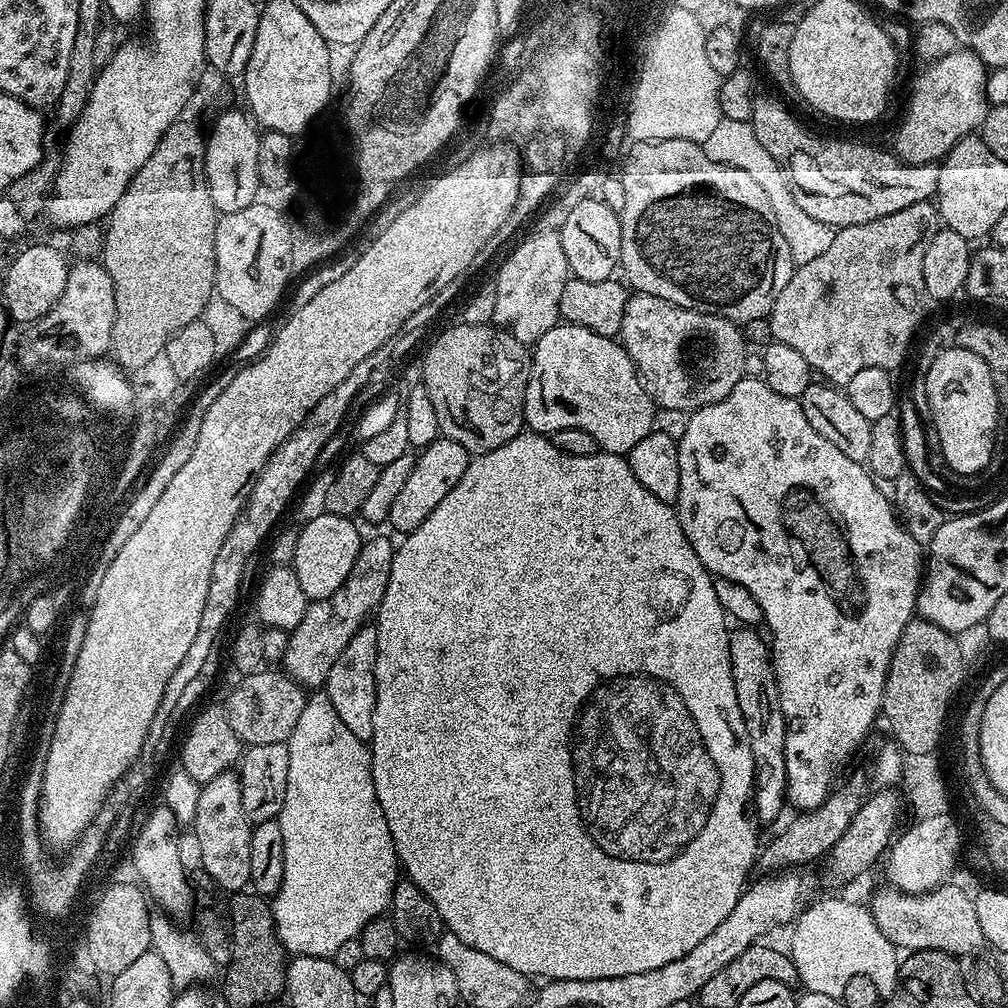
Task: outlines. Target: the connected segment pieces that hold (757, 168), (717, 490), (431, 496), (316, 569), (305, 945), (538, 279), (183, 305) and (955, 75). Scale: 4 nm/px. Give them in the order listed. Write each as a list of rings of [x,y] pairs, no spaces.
[[[721,119],[718,126],[711,131],[711,135],[703,142],[702,147],[706,158],[710,162],[718,162],[726,166],[734,166],[738,170],[746,170],[750,178],[758,181],[766,198],[770,198],[770,210],[774,210],[774,218],[782,238],[786,238],[786,246],[790,246],[790,258],[793,265],[799,266],[806,262],[814,262],[818,254],[825,252],[834,242],[836,232],[826,222],[818,222],[818,218],[810,218],[798,202],[794,202],[794,194],[790,194],[788,177],[780,163],[766,151],[766,146],[758,142],[758,134],[754,134],[751,123],[747,120],[734,122],[733,120]]]
[[[763,378],[739,380],[734,390],[726,394],[726,398],[710,406],[702,406],[689,415],[686,432],[678,441],[678,474],[680,485],[674,507],[690,546],[694,546],[694,554],[698,554],[702,566],[713,577],[730,578],[730,582],[746,586],[746,590],[754,594],[758,606],[762,606],[764,624],[770,637],[772,665],[778,682],[778,698],[782,702],[782,714],[786,718],[786,800],[796,810],[809,812],[822,806],[828,796],[832,795],[840,767],[855,754],[856,747],[867,738],[872,723],[881,715],[884,683],[892,651],[894,646],[898,646],[898,638],[902,638],[902,630],[906,630],[917,611],[916,597],[920,595],[922,587],[922,544],[913,538],[898,519],[897,509],[892,509],[891,502],[880,489],[883,487],[877,483],[867,467],[861,461],[846,458],[846,454],[842,454],[838,446],[826,442],[826,438],[822,438],[822,434],[818,434],[818,430],[810,426],[806,414],[802,414],[802,406],[797,397],[783,396],[778,394],[778,390],[770,390]]]
[[[441,435],[434,442],[430,442],[430,446],[423,448],[416,456],[414,470],[410,470],[410,478],[406,478],[398,498],[394,498],[390,506],[387,523],[392,524],[393,530],[400,532],[399,534],[418,530],[418,526],[422,526],[422,522],[430,518],[434,506],[438,506],[438,502],[442,502],[442,498],[446,498],[446,494],[450,494],[450,490],[458,486],[462,474],[466,474],[469,459],[470,453],[448,436]]]
[[[321,511],[320,516],[308,520],[298,531],[298,546],[294,550],[291,568],[298,574],[298,583],[309,601],[330,598],[350,574],[360,553],[362,535],[356,529],[356,520]]]
[[[327,694],[307,697],[305,709],[286,743],[290,771],[286,774],[286,798],[278,817],[282,826],[284,873],[282,886],[270,900],[272,917],[285,953],[330,958],[342,942],[357,939],[371,920],[391,909],[398,879],[394,838],[390,838],[386,814],[382,814],[382,806],[378,806],[369,745],[346,730],[342,718],[338,718],[334,706],[330,706]]]
[[[533,231],[533,236],[528,236],[508,257],[504,260],[504,265],[500,268],[500,273],[496,276],[494,287],[496,297],[494,298],[494,318],[492,324],[497,328],[503,328],[518,342],[529,346],[535,345],[546,330],[550,330],[556,324],[561,323],[560,303],[562,302],[562,286],[570,279],[568,263],[566,262],[566,250],[562,250],[559,231],[541,232]]]
[[[177,122],[168,127],[166,134],[158,142],[154,154],[150,154],[146,166],[142,166],[142,170],[138,170],[138,174],[130,182],[130,186],[126,186],[126,194],[122,194],[122,198],[118,198],[114,210],[108,213],[106,217],[108,229],[105,227],[102,232],[102,263],[104,269],[110,274],[110,282],[114,282],[114,306],[116,307],[110,352],[116,364],[124,370],[130,370],[130,368],[139,370],[144,368],[152,358],[163,353],[169,338],[172,337],[175,332],[182,330],[182,326],[190,326],[190,322],[201,319],[201,317],[205,315],[204,307],[206,307],[211,300],[214,300],[216,290],[214,238],[216,237],[218,213],[214,202],[210,198],[210,186],[206,182],[206,174],[204,173],[204,141],[206,136],[203,131],[200,133],[194,125],[184,123],[185,122]]]
[[[957,47],[955,52],[931,61],[925,68],[928,69],[912,84],[912,93],[909,94],[908,105],[904,108],[904,117],[901,118],[900,129],[896,132],[894,151],[906,164],[925,164],[931,160],[943,160],[944,155],[963,136],[971,136],[979,129],[990,107],[986,94],[989,69],[967,48]]]

